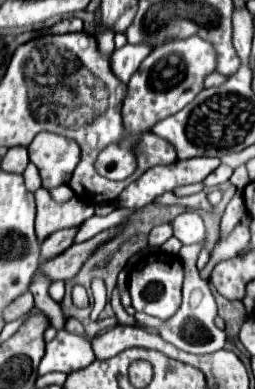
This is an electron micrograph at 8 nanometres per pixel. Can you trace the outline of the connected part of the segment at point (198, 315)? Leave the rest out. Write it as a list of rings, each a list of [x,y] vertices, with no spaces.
[[[182,246],[180,250],[180,258],[186,266],[186,282],[184,282],[184,300],[182,300],[182,306],[180,310],[168,318],[168,320],[158,320],[158,318],[150,318],[146,314],[134,314],[134,318],[146,326],[146,328],[156,328],[158,334],[174,344],[176,348],[180,350],[186,350],[186,352],[192,352],[192,354],[210,354],[210,352],[216,352],[216,350],[222,350],[224,344],[226,344],[226,334],[224,330],[220,330],[216,324],[214,324],[214,318],[218,316],[218,308],[216,308],[216,300],[208,288],[208,282],[200,278],[198,274],[198,268],[196,268],[196,258],[198,258],[198,252],[202,248],[200,246]]]

